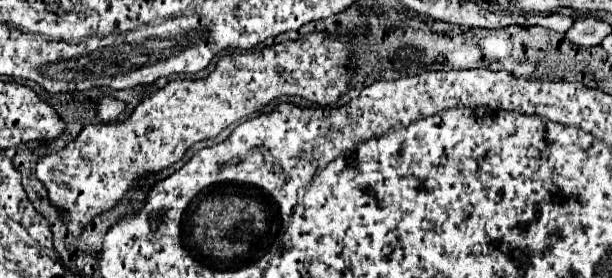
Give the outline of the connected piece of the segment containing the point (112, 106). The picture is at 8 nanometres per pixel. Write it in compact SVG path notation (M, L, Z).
M102 95L102 99L98 99L96 103L96 113L100 121L114 121L118 117L122 117L126 111L126 103L120 99L114 99L110 95Z

